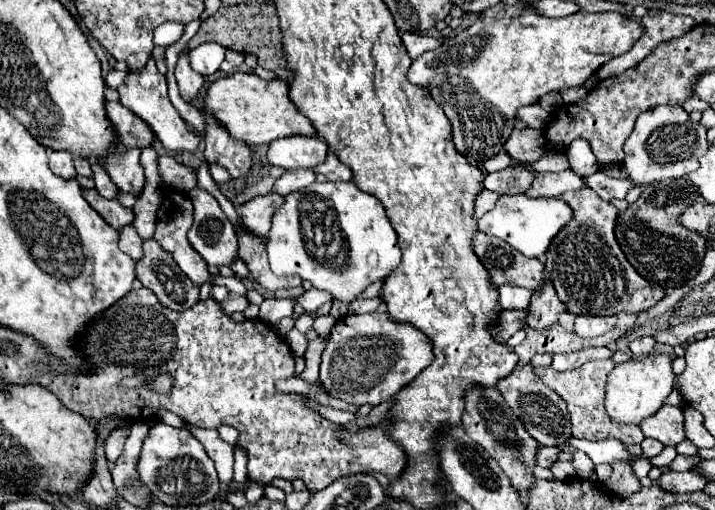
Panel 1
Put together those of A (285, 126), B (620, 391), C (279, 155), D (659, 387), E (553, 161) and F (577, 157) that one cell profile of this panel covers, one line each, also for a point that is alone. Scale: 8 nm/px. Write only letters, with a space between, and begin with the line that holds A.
A
B D
C
E
F

